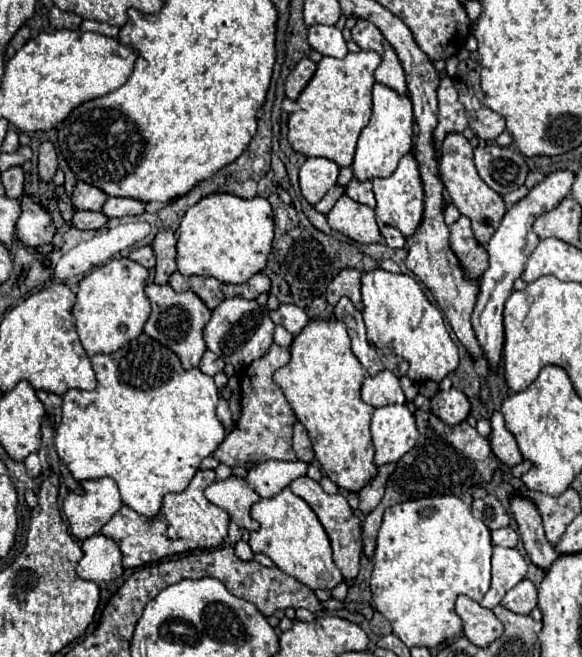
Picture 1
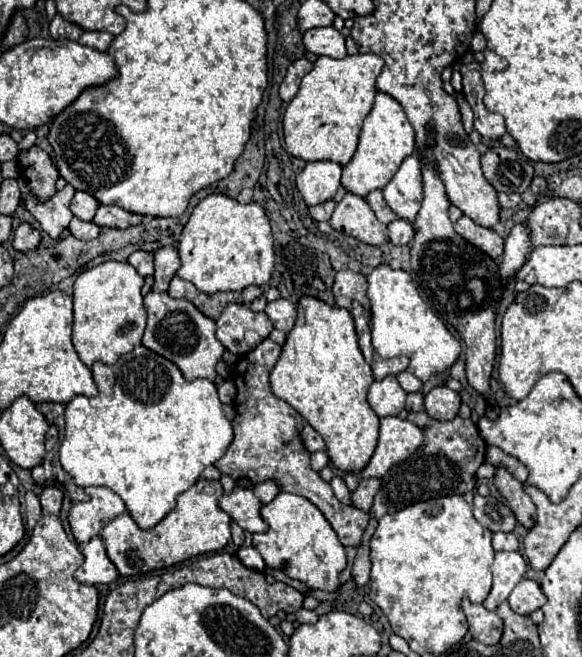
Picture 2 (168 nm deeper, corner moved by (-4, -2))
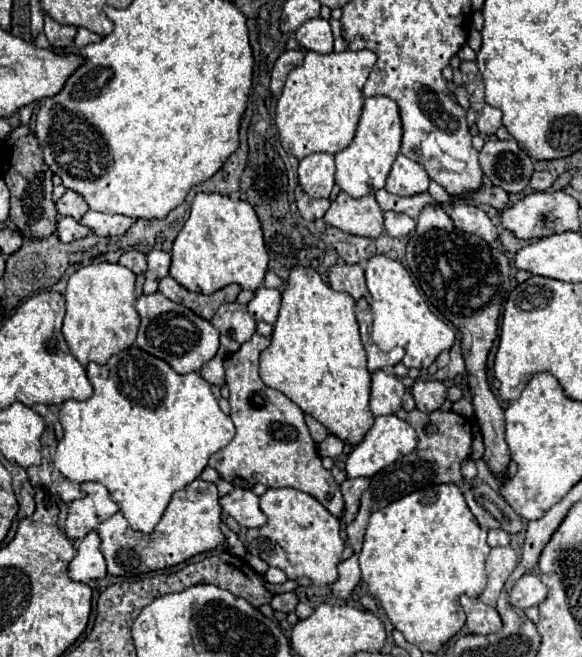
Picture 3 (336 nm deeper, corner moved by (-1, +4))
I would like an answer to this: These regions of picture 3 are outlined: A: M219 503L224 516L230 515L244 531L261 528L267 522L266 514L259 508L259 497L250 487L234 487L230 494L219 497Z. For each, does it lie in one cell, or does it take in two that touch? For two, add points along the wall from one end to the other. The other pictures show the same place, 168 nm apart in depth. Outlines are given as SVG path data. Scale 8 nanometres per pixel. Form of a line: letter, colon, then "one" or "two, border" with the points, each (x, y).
A: one

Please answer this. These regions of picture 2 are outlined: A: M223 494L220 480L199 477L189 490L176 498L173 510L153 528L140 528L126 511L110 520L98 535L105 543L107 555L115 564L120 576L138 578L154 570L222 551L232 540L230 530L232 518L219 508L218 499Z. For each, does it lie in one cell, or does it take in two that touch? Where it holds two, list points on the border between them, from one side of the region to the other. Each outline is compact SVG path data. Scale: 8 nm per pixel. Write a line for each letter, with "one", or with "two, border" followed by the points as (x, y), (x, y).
A: one

